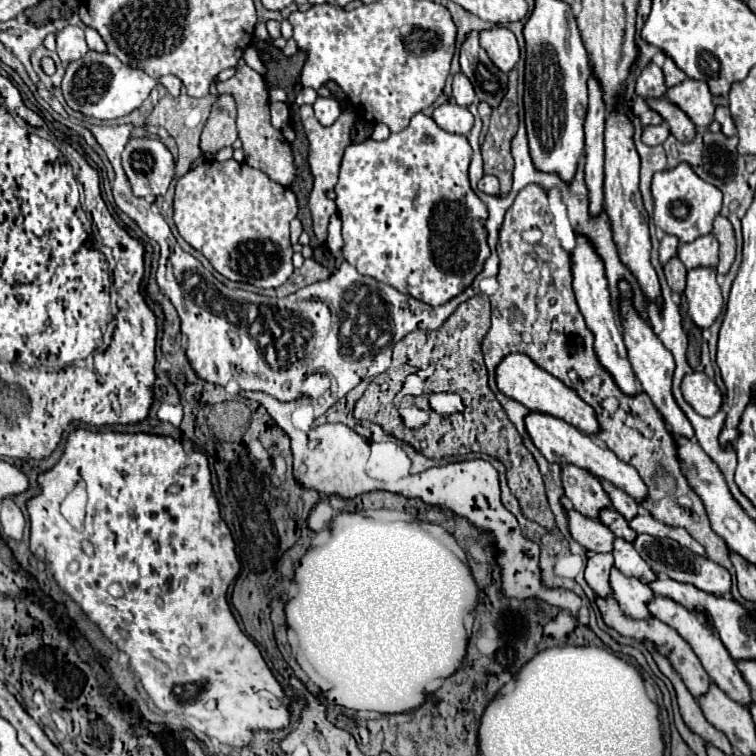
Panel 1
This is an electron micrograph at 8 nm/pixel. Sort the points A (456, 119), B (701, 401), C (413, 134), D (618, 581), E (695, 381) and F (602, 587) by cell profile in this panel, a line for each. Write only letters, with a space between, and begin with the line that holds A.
A
B E
C
D
F

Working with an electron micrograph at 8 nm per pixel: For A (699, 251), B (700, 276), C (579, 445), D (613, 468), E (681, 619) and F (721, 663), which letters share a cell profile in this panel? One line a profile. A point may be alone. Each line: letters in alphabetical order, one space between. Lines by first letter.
A
B
C D
E F

